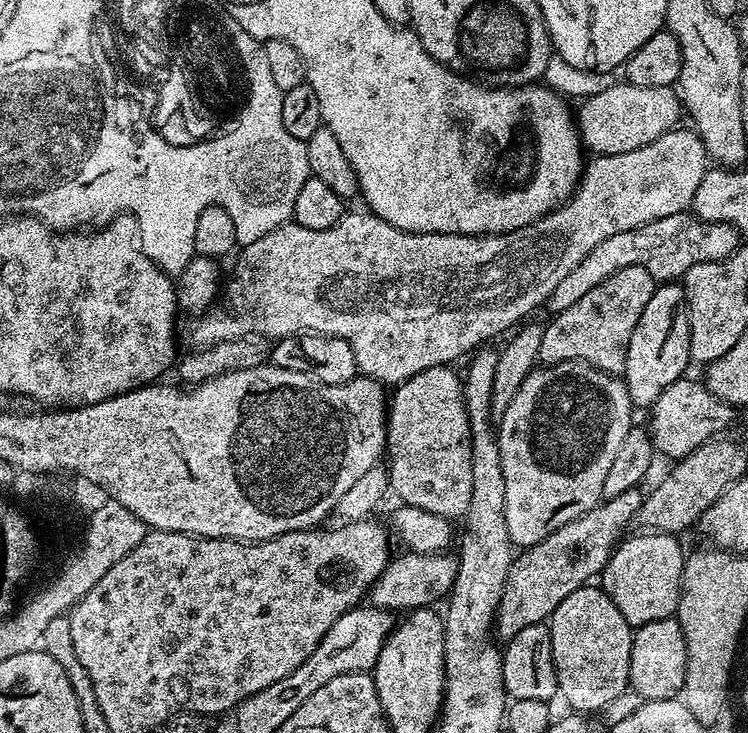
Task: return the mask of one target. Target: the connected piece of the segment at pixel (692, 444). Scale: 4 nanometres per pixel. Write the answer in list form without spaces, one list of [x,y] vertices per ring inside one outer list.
[[[681,378],[674,381],[650,406],[647,431],[652,438],[652,447],[657,453],[669,456],[669,461],[680,460],[698,445],[719,437],[728,424],[729,405],[723,404],[699,379]]]

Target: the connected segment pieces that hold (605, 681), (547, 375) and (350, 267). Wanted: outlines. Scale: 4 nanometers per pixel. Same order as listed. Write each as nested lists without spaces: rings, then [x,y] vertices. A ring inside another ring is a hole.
[[[585,586],[574,590],[554,609],[548,624],[550,638],[554,646],[554,666],[560,687],[559,695],[569,704],[569,709],[580,714],[596,714],[606,706],[606,702],[614,702],[618,694],[629,691],[628,675],[630,674],[630,646],[634,629],[618,614],[618,606],[610,602],[610,598],[599,586]]]
[[[567,360],[561,364],[544,364],[532,369],[531,374],[518,386],[518,394],[514,394],[514,402],[506,406],[506,414],[498,420],[498,439],[502,450],[502,474],[506,478],[506,530],[510,530],[510,538],[513,545],[521,549],[534,546],[542,542],[558,526],[578,518],[582,514],[589,512],[595,504],[599,504],[602,499],[602,482],[606,482],[606,473],[610,470],[610,465],[614,462],[614,454],[618,454],[618,446],[622,446],[622,438],[634,426],[632,420],[634,405],[630,394],[626,390],[623,379],[619,375],[604,372],[594,365],[588,364],[584,360]]]
[[[680,126],[671,132],[662,134],[662,138],[654,138],[646,146],[638,146],[638,150],[626,150],[626,154],[614,154],[613,156],[593,155],[584,165],[584,170],[575,192],[552,211],[540,216],[534,222],[522,226],[513,232],[500,232],[496,236],[467,236],[466,234],[442,234],[441,232],[403,232],[390,222],[378,218],[370,210],[364,212],[345,211],[344,217],[334,226],[326,230],[310,230],[306,226],[295,222],[289,222],[270,230],[266,238],[249,240],[239,249],[240,257],[232,268],[232,273],[227,273],[222,284],[222,291],[218,299],[207,312],[201,312],[195,317],[196,320],[188,328],[188,340],[193,349],[209,348],[218,342],[230,342],[231,340],[243,340],[245,336],[262,336],[269,341],[275,342],[284,336],[294,336],[301,332],[319,332],[322,336],[334,336],[350,342],[350,350],[354,350],[356,367],[365,376],[371,376],[386,386],[395,386],[411,380],[422,374],[422,370],[430,370],[434,366],[448,366],[459,356],[467,357],[475,353],[491,336],[499,332],[507,333],[513,326],[519,325],[536,307],[543,305],[550,298],[554,286],[598,246],[610,234],[622,234],[622,230],[634,230],[638,226],[646,226],[646,222],[654,222],[658,218],[670,218],[670,214],[688,212],[692,206],[694,194],[698,194],[698,185],[708,172],[710,157],[705,149],[700,135],[691,127]],[[684,144],[688,144],[688,152],[692,157],[684,160]]]

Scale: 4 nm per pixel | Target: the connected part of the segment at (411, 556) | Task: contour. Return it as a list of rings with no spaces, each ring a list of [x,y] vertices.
[[[404,550],[401,553],[401,556],[393,555],[389,559],[386,570],[382,570],[382,574],[372,583],[371,603],[377,608],[411,610],[435,605],[435,600],[443,601],[454,586],[457,557],[448,556],[447,551],[409,552]]]

